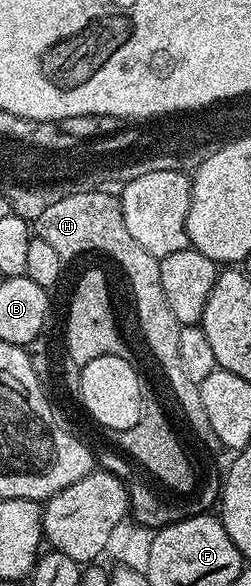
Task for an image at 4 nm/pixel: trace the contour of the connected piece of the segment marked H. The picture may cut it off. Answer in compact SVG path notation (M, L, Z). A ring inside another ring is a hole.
M70 195L51 203L34 223L35 236L50 243L58 255L65 259L75 259L81 255L93 252L94 247L106 254L113 262L124 268L128 276L128 285L132 288L132 297L136 300L136 321L140 324L140 333L148 344L154 360L160 364L188 425L200 436L200 441L208 449L221 448L218 435L214 435L214 427L210 427L210 418L206 416L206 407L202 407L200 386L195 385L186 376L182 367L182 358L178 356L178 331L180 324L174 319L174 311L170 311L170 303L166 303L166 295L162 291L162 275L157 257L150 255L146 247L142 247L130 235L130 231L120 224L120 211L115 201L108 201L104 196Z

